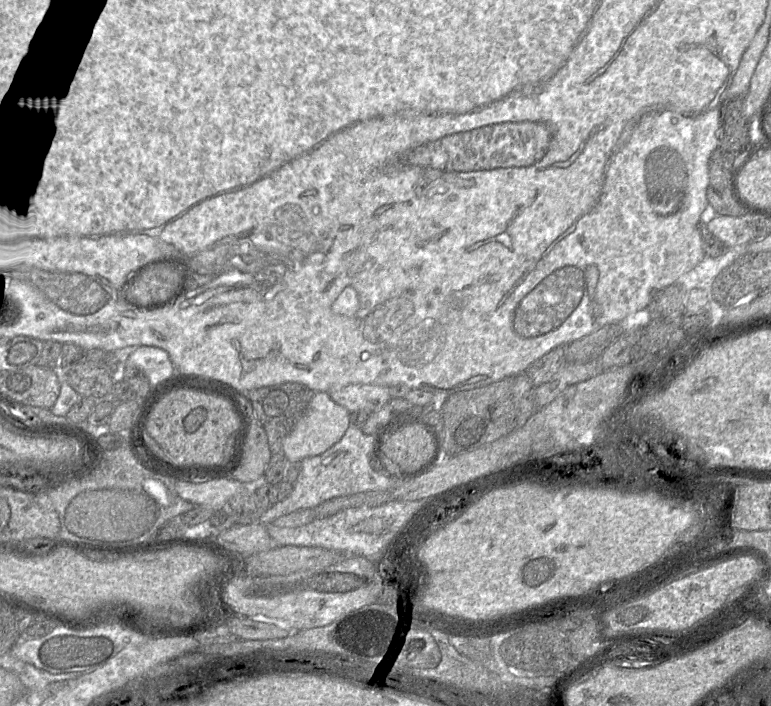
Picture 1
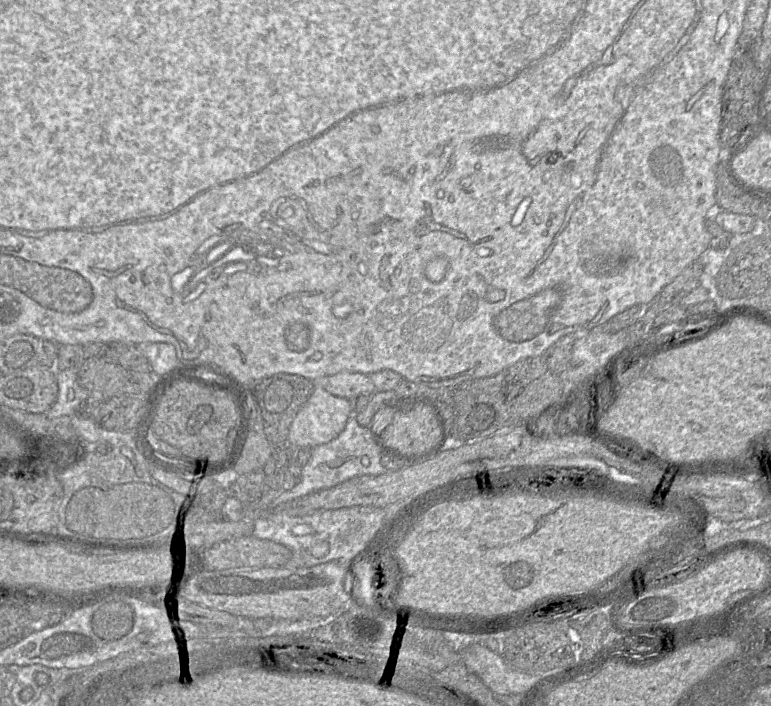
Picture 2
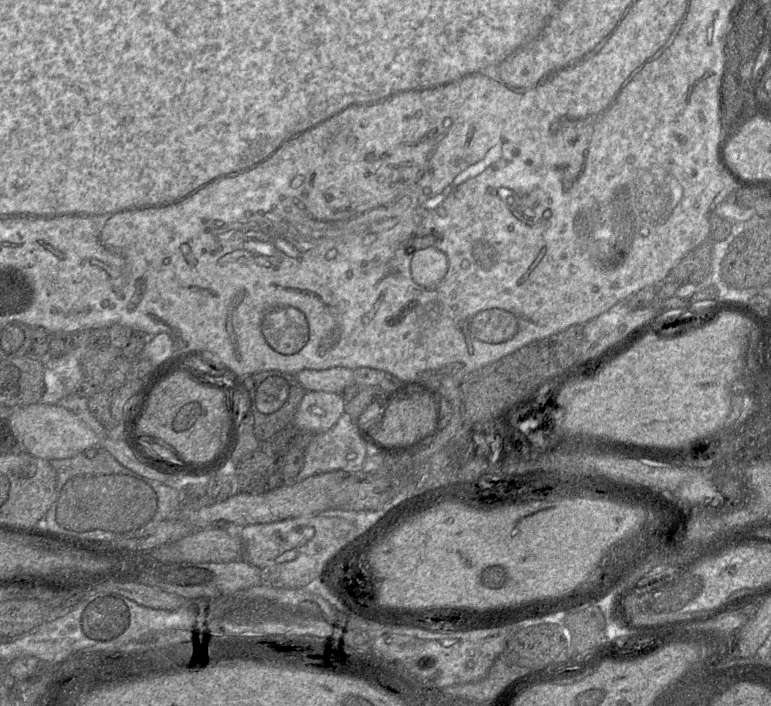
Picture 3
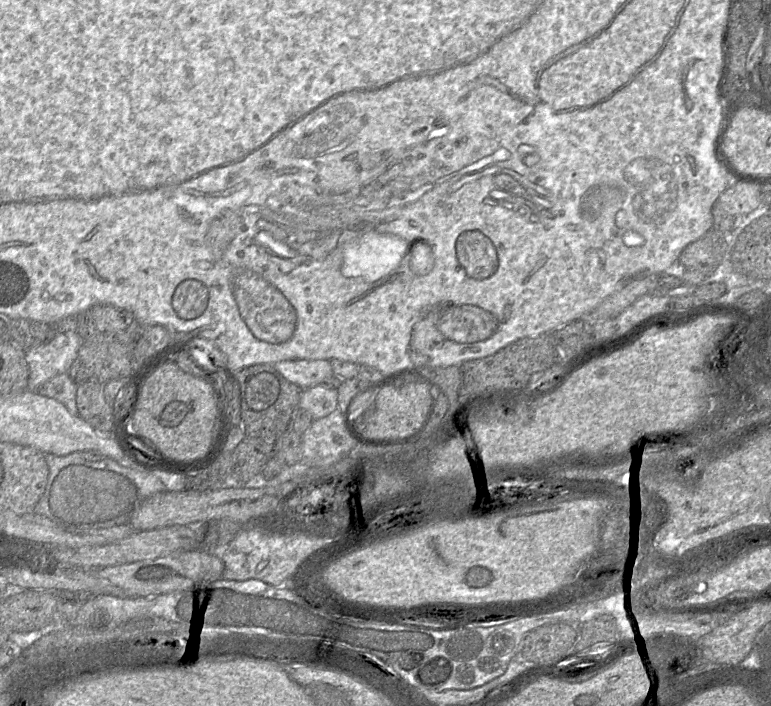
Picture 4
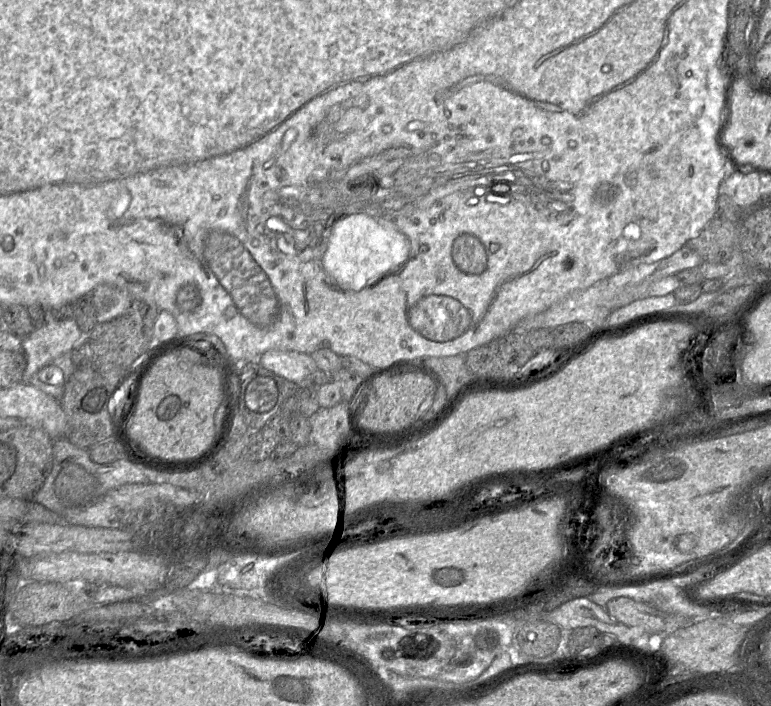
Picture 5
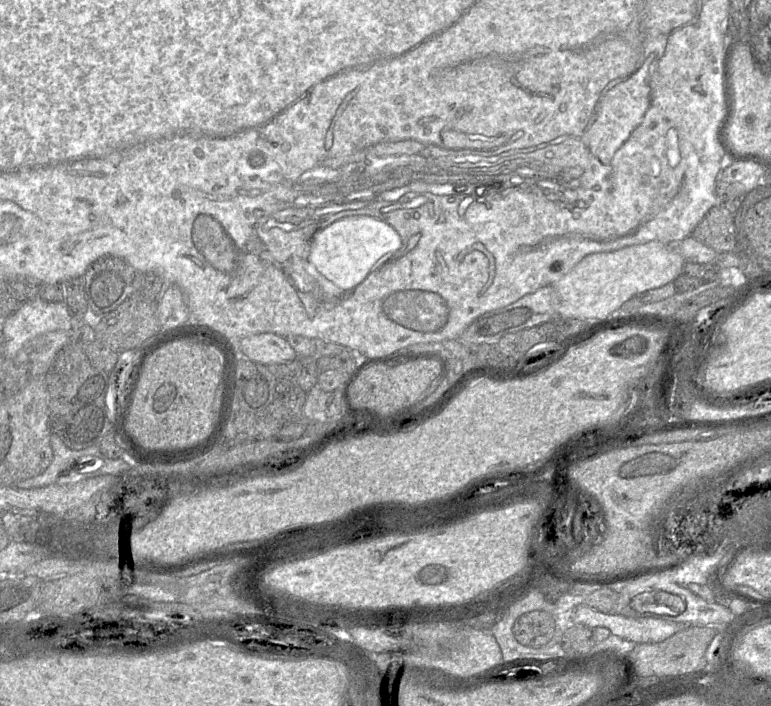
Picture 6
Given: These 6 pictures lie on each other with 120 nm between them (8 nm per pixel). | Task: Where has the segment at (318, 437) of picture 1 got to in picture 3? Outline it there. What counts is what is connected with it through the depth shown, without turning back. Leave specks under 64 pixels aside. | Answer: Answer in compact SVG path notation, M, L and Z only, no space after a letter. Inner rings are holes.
M305 391L294 415L293 426L302 432L322 433L344 413L341 393Z

